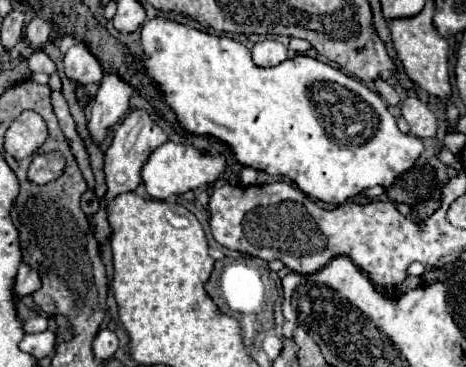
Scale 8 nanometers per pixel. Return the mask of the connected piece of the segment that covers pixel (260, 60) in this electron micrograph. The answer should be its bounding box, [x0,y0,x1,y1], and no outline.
[251,40,289,68]

